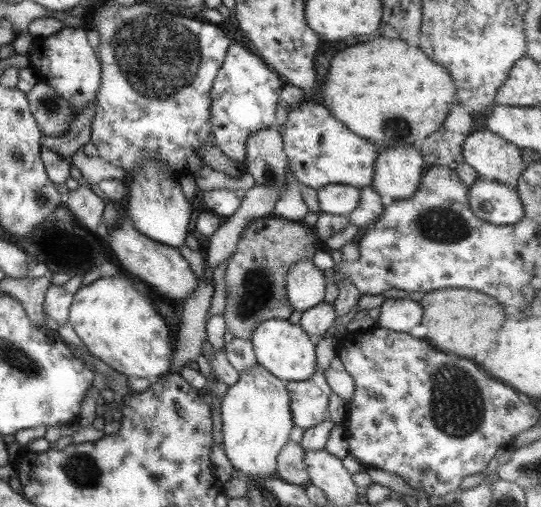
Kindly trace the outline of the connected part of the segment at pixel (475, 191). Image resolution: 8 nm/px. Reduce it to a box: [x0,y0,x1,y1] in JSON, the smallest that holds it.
[469,180,525,225]

